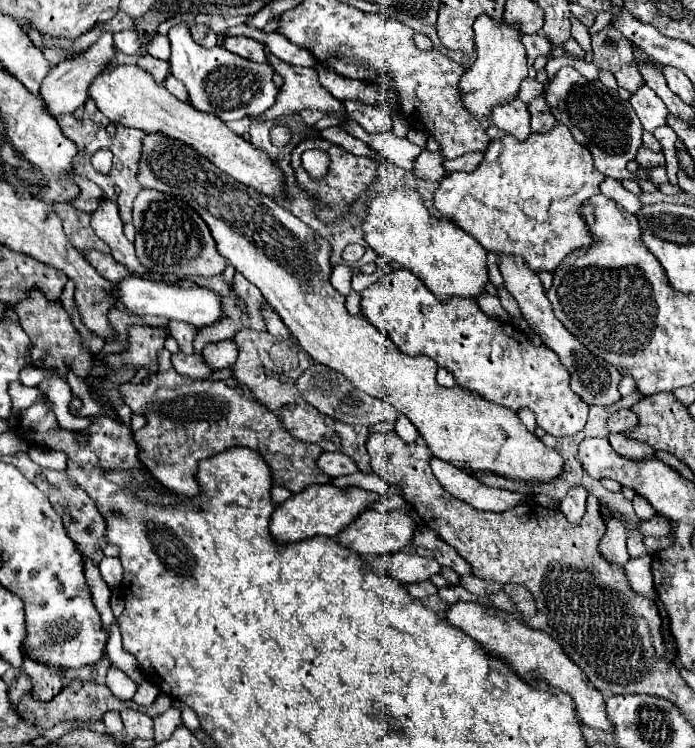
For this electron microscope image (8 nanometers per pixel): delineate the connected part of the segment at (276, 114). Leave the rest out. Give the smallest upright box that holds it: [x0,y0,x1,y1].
[262,54,348,126]

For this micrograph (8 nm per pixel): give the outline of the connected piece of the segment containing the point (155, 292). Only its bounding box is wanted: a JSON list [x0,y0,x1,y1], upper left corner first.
[116,278,224,328]

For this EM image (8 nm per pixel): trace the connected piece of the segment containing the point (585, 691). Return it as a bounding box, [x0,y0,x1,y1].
[446,602,614,732]

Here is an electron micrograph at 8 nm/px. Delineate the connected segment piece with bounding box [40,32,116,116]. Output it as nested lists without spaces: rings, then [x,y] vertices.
[[[104,32],[100,36],[100,40],[90,46],[80,58],[74,60],[66,60],[60,62],[42,82],[40,86],[40,98],[44,102],[44,108],[48,114],[60,116],[60,114],[72,114],[78,110],[78,106],[82,106],[86,102],[86,86],[90,86],[90,82],[96,78],[96,74],[100,74],[106,66],[110,66],[112,62],[112,54],[114,54],[114,42],[112,32]]]

